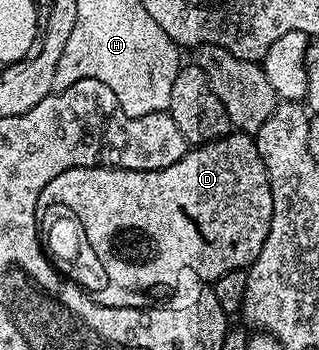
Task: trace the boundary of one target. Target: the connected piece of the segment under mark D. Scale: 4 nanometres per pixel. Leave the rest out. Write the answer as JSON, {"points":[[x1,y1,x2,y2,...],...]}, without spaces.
{"points":[[232,130,218,140,191,147,184,154,184,158,180,158,180,162,176,162,164,170,156,170,155,172,137,172,123,168,73,168,72,170,64,170,64,174,56,174,56,178,52,178,52,182,48,182,48,186,44,186,42,200,50,198,57,198,74,208,74,212,78,213,81,219,81,224,85,225,85,233,88,234,90,247,94,253,97,253,97,256,102,256,102,263,106,264,106,271,109,272,110,276,114,276,114,280,118,280,118,284,130,288,138,288,138,284,154,284,154,280,166,280,166,276,170,276,172,268,179,268,182,264,187,264,188,270,197,279,199,276,200,279,207,280,207,282,216,281,229,272,249,269,264,246,264,238,268,238,268,230,272,222,272,190,268,182,266,167,260,158,257,139,253,135,237,130]]}

